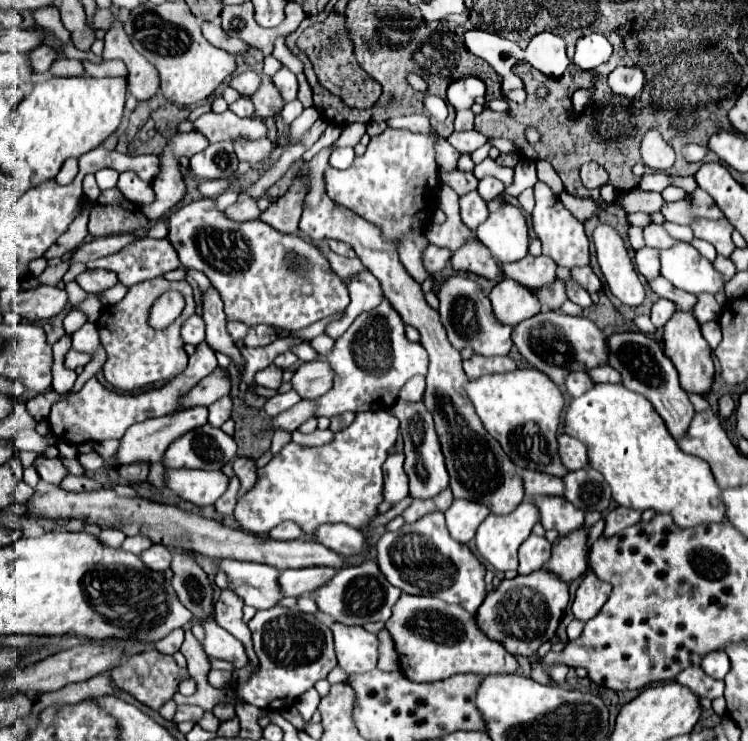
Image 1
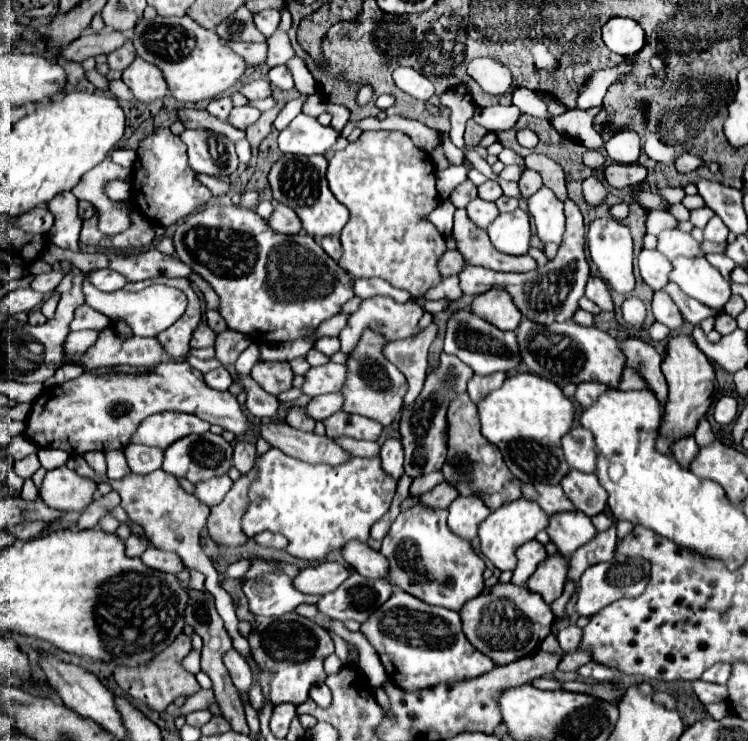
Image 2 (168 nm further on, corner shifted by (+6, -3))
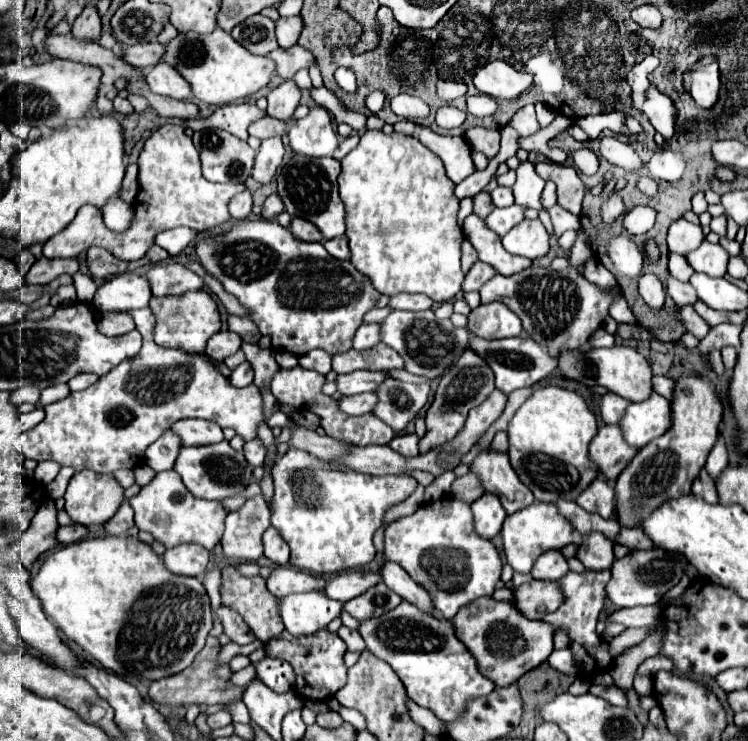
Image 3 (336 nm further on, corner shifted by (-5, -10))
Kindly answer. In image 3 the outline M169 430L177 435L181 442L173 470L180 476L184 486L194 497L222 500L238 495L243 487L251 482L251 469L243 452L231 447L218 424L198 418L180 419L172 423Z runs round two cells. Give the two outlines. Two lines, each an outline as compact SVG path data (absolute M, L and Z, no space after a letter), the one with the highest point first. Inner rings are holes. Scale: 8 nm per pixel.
M180 419L169 430L180 438L181 446L212 445L225 440L222 428L205 419Z
M227 440L212 445L181 446L173 470L194 497L207 500L222 500L238 495L252 480L251 469L243 452L234 450Z

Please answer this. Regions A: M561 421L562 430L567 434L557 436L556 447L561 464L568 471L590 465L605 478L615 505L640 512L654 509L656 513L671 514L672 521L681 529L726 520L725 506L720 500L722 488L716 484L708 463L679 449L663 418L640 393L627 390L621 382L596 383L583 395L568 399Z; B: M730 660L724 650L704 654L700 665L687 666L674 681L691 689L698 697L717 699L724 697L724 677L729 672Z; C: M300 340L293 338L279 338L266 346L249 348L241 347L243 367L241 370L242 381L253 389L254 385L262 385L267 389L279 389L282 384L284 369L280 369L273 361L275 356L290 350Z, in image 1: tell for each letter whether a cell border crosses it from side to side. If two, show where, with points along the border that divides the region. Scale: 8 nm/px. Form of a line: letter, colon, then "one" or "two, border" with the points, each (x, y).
A: two, border (567, 435), (577, 438), (586, 447), (588, 464)
B: two, border (700, 665), (700, 668), (708, 675), (723, 680)
C: two, border (272, 364), (262, 368), (253, 376), (254, 384)

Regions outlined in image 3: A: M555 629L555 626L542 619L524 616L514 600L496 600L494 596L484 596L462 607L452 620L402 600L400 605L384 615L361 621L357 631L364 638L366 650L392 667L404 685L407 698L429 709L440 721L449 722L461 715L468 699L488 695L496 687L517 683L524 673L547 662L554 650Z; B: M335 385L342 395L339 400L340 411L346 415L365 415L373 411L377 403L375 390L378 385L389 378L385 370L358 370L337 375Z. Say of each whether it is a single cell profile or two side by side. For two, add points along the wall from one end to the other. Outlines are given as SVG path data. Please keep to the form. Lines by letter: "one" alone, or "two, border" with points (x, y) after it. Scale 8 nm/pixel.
A: two, border (451, 620), (454, 624), (455, 634), (474, 656), (477, 668), (496, 686)
B: two, border (374, 392), (359, 392), (343, 396)

